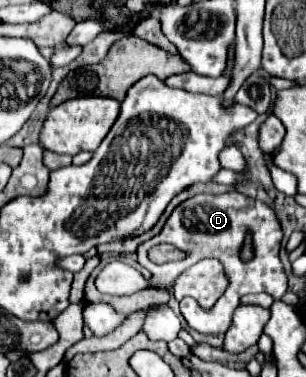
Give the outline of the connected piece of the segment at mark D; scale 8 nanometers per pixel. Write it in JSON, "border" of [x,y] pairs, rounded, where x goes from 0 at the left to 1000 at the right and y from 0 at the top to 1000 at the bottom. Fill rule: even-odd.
{"border":[[[771,507],[719,512],[719,517],[654,512],[654,517],[634,517],[634,523],[608,528],[601,538],[588,538],[562,560],[562,570],[549,576],[536,607],[510,629],[471,639],[451,655],[444,676],[451,676],[451,698],[464,708],[477,708],[510,735],[516,761],[556,761],[569,751],[569,735],[582,735],[608,708],[634,703],[641,692],[673,687],[673,682],[706,682],[739,714],[739,735],[752,745],[745,772],[725,782],[725,793],[712,793],[699,804],[693,820],[660,820],[637,793],[605,788],[588,801],[588,825],[627,873],[641,873],[654,883],[719,889],[719,883],[745,878],[765,820],[778,820],[791,782],[863,772],[863,777],[882,777],[908,798],[935,777],[941,740],[935,740],[928,708],[922,708],[915,682],[908,682],[915,639],[922,639],[922,607],[902,586],[895,560],[869,538],[797,523]],[[810,607],[830,618],[830,687],[817,698],[791,698],[778,682],[778,660],[791,655],[791,634],[797,634],[797,618]],[[516,645],[556,645],[575,660],[608,666],[614,682],[601,692],[575,692],[575,698],[503,703],[484,687],[484,660],[516,650]]]}

